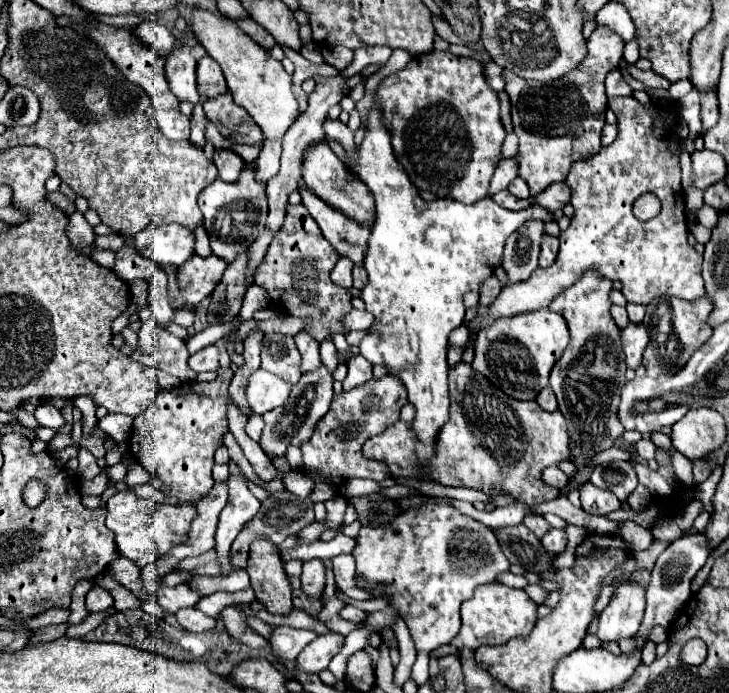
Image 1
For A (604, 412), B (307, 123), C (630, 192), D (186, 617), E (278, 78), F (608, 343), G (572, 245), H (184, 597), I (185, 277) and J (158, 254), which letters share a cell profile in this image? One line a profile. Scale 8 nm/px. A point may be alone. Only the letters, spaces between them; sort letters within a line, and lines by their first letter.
A F
B
C G
D
E
H
I
J

